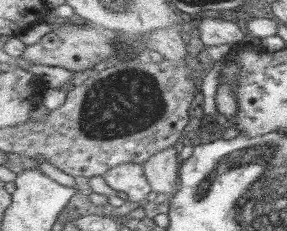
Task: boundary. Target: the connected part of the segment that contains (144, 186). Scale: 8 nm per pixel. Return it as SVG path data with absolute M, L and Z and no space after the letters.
M128 162L114 166L104 174L104 178L113 189L126 193L128 202L145 201L153 191L145 165L141 163Z

